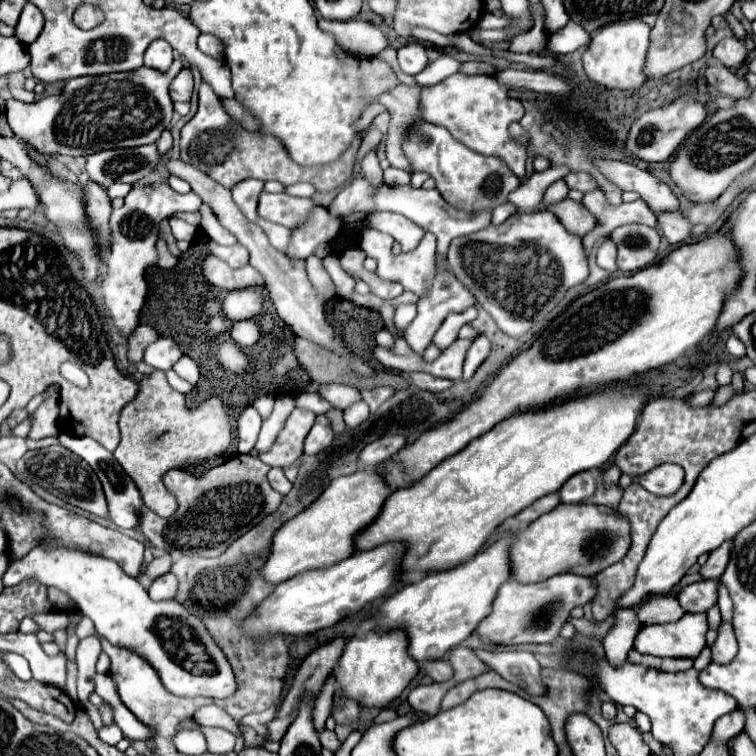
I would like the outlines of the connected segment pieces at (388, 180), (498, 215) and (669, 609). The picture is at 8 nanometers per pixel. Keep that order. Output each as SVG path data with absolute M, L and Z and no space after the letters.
M387 168L385 170L385 184L399 184L407 186L411 182L411 176L399 168Z
M511 202L497 206L497 208L493 210L493 224L501 224L501 222L507 220L513 212L517 212L517 208L515 208Z
M663 594L663 596L649 596L639 608L637 608L637 616L641 620L643 626L649 624L667 624L667 622L675 622L685 614L685 610L681 608L675 596Z

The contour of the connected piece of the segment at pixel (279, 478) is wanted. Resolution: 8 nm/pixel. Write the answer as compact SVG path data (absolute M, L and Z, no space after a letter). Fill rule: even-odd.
M271 468L269 470L269 484L279 492L279 494L287 494L291 490L291 482L285 478L281 468Z

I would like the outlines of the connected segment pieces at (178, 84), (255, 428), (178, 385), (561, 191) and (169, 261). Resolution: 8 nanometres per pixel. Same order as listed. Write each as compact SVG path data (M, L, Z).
M185 66L171 82L171 98L173 102L189 102L191 94L193 94L193 76L191 70Z
M247 406L239 420L237 420L237 440L239 440L239 452L249 452L255 446L257 434L261 428L261 416L255 412L253 406Z
M169 370L169 372L167 372L167 380L169 380L169 384L171 384L177 392L181 392L181 394L187 394L187 392L193 388L193 386L191 386L191 384L187 384L183 378L179 378L173 370Z
M557 180L557 182L553 182L549 188L547 188L547 192L545 192L545 200L543 200L543 210L551 204L551 202L557 202L557 200L563 200L565 196L567 196L567 192L569 192L569 188L567 188L567 184L563 182L563 180Z
M163 240L157 242L157 250L159 250L159 260L157 260L157 264L159 264L161 268L173 268L175 262L177 262L177 258L167 250L167 244L165 244Z

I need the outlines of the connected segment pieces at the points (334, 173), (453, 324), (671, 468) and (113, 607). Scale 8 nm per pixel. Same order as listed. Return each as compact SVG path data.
M203 82L199 88L199 110L197 114L185 124L181 132L181 160L187 164L193 164L207 176L215 178L225 188L233 188L237 182L247 178L257 180L277 180L281 184L295 184L295 182L311 182L311 184L331 184L331 186L343 186L347 178L353 176L355 156L357 156L359 140L353 142L353 146L347 150L347 154L341 156L341 160L323 166L321 174L319 168L305 168L295 164L283 144L271 136L261 136L257 132L243 130L237 122L233 122L223 106L221 100L215 96L215 92Z
M467 308L459 314L451 314L443 320L443 324L439 326L439 330L435 332L433 336L433 344L439 348L439 350L445 350L449 344L455 342L457 334L459 334L459 328L465 326L465 324L471 324L473 320L477 318L477 310L473 308Z
M661 464L655 470L643 474L643 476L637 476L637 478L623 474L621 480L619 480L619 486L627 488L633 482L641 484L651 494L669 496L669 494L675 494L679 490L679 486L683 484L683 468L677 466L677 464Z
M35 546L21 560L13 560L3 576L5 586L15 586L23 580L37 580L47 588L53 586L71 596L75 606L93 620L95 630L103 638L135 650L149 660L165 688L175 696L227 698L237 690L231 666L203 622L177 600L151 600L147 590L133 576L127 576L117 562L69 546L49 550Z

